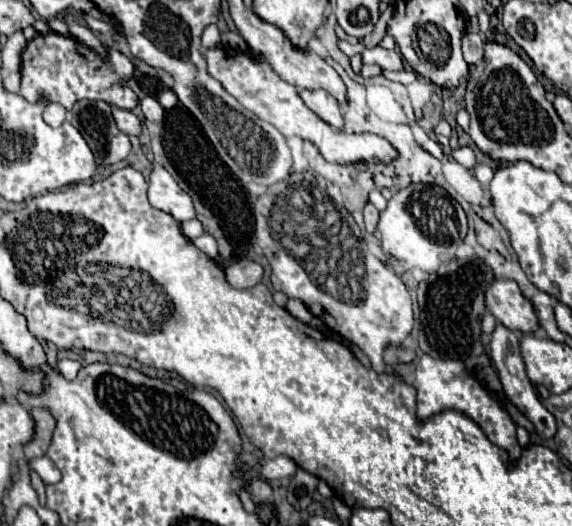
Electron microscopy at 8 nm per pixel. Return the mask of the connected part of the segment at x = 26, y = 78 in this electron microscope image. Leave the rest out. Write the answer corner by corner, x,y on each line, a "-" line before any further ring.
44,32
44,34
36,34
36,38
32,38
26,46
26,50
22,52
22,88
20,94
26,100
36,100
38,92
42,92
44,96
50,98
50,102
58,102
62,104
66,110
70,110
78,100
88,98
88,100
104,100
108,104
114,104
118,108
124,110
134,110
138,106
138,96
134,94
134,90
130,86
126,86
126,80
134,76
134,64
116,48
106,46
106,56
100,56
94,48
78,42
72,36
62,36
58,32

